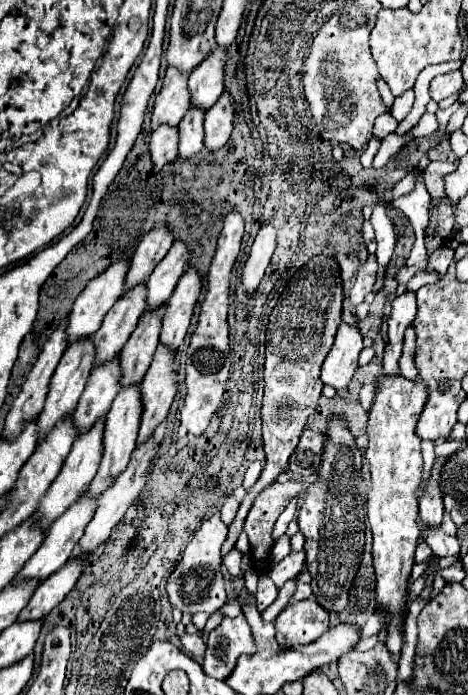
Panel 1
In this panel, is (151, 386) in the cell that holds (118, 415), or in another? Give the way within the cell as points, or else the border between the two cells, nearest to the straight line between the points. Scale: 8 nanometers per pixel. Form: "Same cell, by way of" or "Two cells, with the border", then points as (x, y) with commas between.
Two cells, with the border (137, 446), (136, 441), (138, 438), (138, 429), (140, 428), (140, 419), (142, 414), (142, 402), (141, 397), (139, 395), (140, 385)

